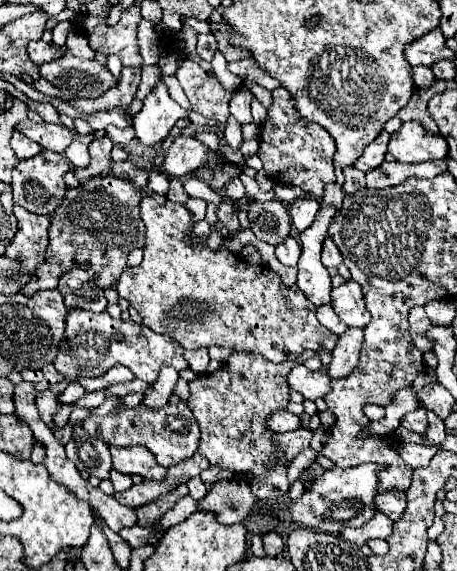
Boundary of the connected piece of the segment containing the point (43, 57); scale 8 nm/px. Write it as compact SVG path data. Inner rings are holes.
M31 41L27 47L27 53L33 63L43 65L43 63L49 63L51 59L59 59L63 49L59 49L57 45L47 45L43 41Z

